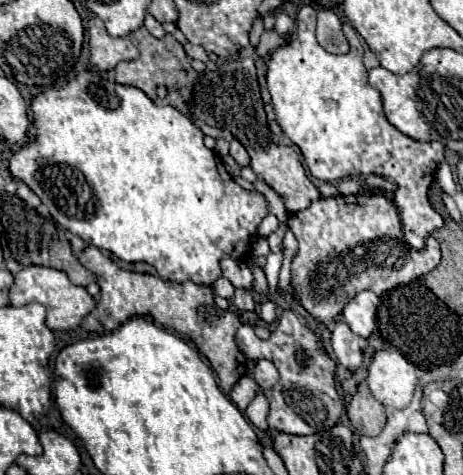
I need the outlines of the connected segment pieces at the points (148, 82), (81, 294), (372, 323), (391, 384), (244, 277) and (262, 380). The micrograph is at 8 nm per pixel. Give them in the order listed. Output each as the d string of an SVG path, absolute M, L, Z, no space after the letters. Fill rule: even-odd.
M140 26L140 28L134 30L134 32L130 32L128 38L130 38L130 42L138 48L140 56L134 58L134 60L128 60L128 62L120 62L120 64L116 66L116 70L114 70L114 72L116 72L116 82L118 82L118 84L126 84L126 86L134 86L134 88L142 90L154 104L170 104L170 106L178 108L180 112L184 112L184 114L192 120L204 135L211 136L212 138L221 138L221 129L208 126L206 123L193 117L190 113L194 84L196 84L198 74L192 70L188 56L184 58L184 48L182 48L182 44L176 42L170 34L166 34L162 40L152 38L144 26ZM156 86L168 88L168 96L166 96L164 100L160 100L160 98L156 96Z
M28 266L22 268L14 276L14 284L10 288L10 304L12 306L24 306L30 302L38 302L46 308L46 326L50 330L72 330L76 328L86 314L94 308L92 296L86 292L86 288L74 286L68 276L60 270L46 268L46 266Z
M362 290L348 300L348 304L342 310L342 320L352 328L354 334L368 338L376 328L378 304L380 304L380 298L374 292Z
M378 350L368 366L372 396L390 408L406 408L416 386L416 368L396 350Z
M222 258L220 268L222 268L222 276L226 280L230 280L232 286L236 286L236 288L250 288L252 286L252 272L248 270L246 262L240 262L234 258Z
M256 360L254 364L254 380L260 384L260 388L268 390L278 382L278 368L272 360Z

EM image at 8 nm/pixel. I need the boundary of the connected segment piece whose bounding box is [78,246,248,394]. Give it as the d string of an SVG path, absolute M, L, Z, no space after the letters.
M88 246L78 256L78 262L96 274L96 282L100 286L100 300L96 304L98 320L106 330L114 330L116 326L124 324L132 316L150 316L154 322L162 324L164 328L190 336L200 352L210 360L212 370L220 378L220 388L224 394L232 390L232 386L246 374L248 364L246 356L238 350L234 342L234 332L240 328L240 318L234 312L224 312L214 304L214 294L208 286L198 286L190 280L186 282L170 282L160 276L152 274L138 274L118 268L104 252L94 246Z

